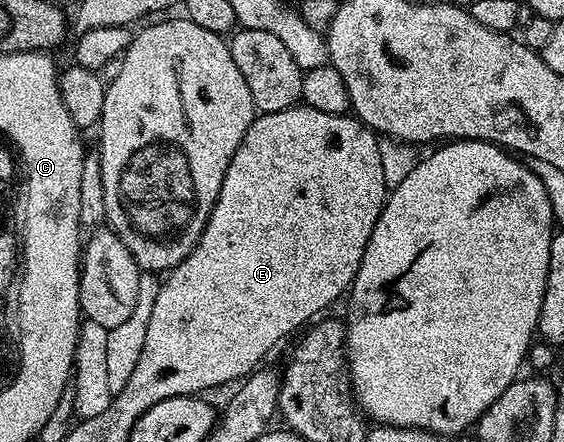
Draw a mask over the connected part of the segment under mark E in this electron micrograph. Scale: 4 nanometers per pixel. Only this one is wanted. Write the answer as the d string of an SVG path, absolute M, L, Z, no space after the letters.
M295 105L283 111L267 111L254 118L248 133L244 133L244 141L240 141L240 149L236 149L228 165L228 173L224 173L216 205L204 225L200 241L194 246L192 253L188 253L188 257L184 257L184 261L180 261L180 265L165 276L164 282L159 286L156 305L152 305L152 317L148 317L148 333L144 333L144 349L140 349L140 361L136 361L136 369L132 369L128 385L124 385L124 389L117 392L110 403L126 419L126 425L136 425L143 413L165 399L181 395L201 396L203 393L210 393L206 391L213 387L222 387L233 379L245 380L281 339L288 338L297 327L305 328L308 319L321 316L325 312L322 310L329 303L336 302L341 295L343 298L349 292L388 194L384 169L380 165L378 141L379 136L350 113L333 115L320 113L320 109L305 105Z

